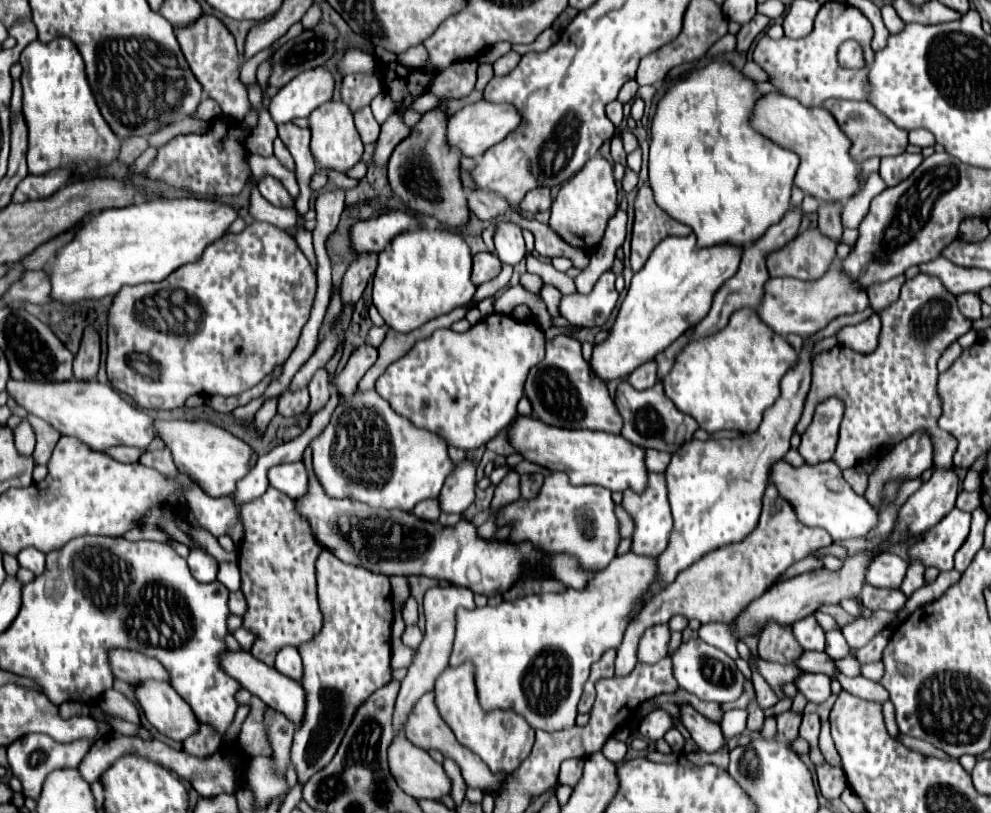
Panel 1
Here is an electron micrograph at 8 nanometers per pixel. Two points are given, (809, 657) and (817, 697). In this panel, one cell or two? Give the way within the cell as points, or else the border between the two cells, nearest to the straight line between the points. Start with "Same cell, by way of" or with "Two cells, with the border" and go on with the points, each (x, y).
Two cells, with the border (803, 672), (828, 675), (828, 677), (830, 677), (831, 680)

